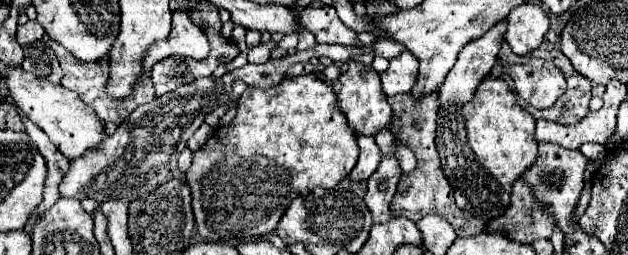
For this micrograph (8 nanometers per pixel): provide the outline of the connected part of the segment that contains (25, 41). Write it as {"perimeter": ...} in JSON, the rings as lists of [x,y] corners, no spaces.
{"perimeter":[[[28,21],[26,25],[20,25],[18,27],[16,37],[18,37],[18,43],[22,47],[26,47],[26,45],[36,43],[42,37],[42,33],[44,33],[44,29],[42,29],[42,25],[38,21]]]}

